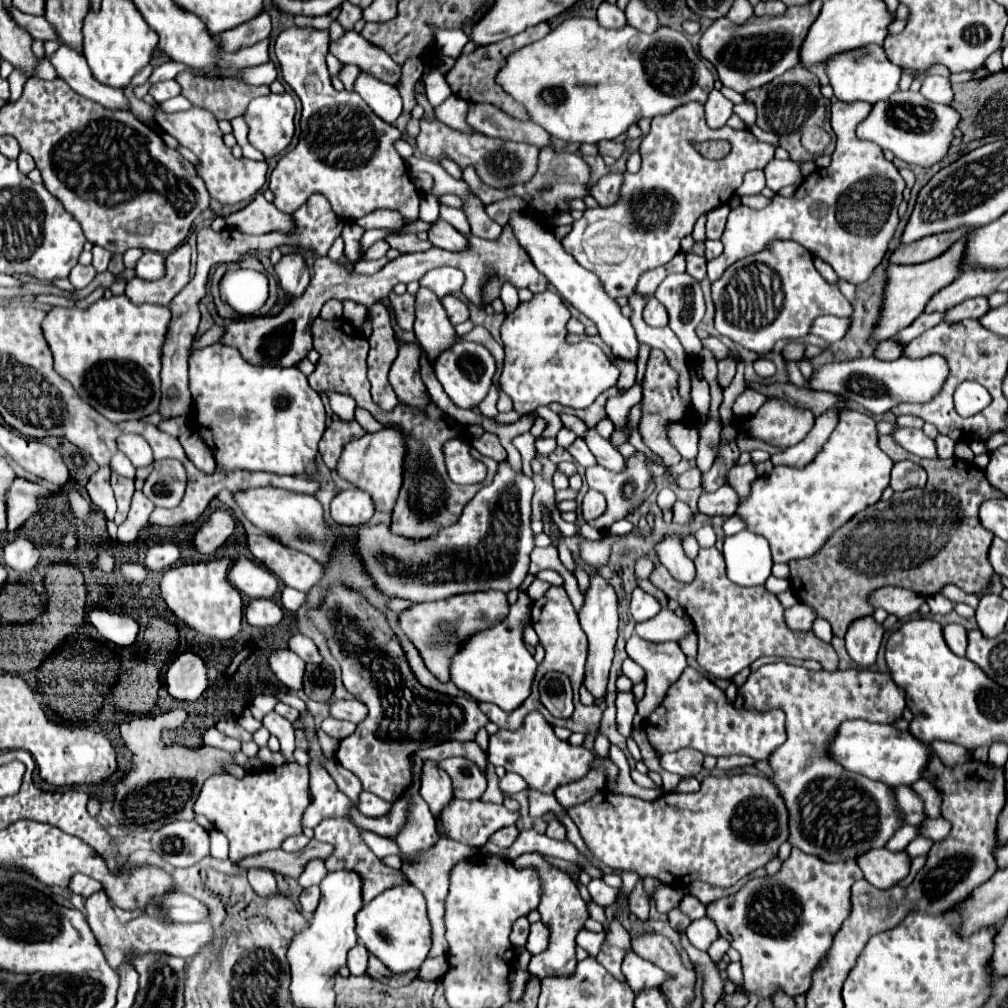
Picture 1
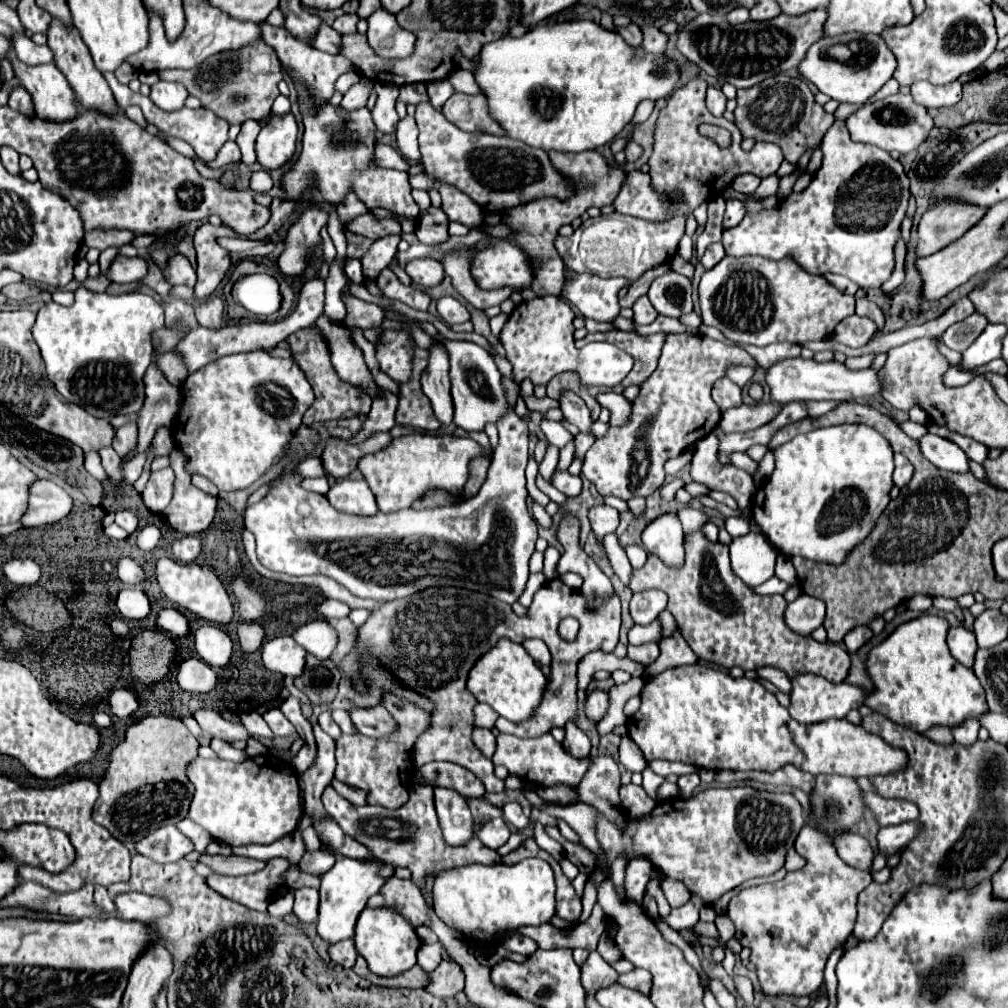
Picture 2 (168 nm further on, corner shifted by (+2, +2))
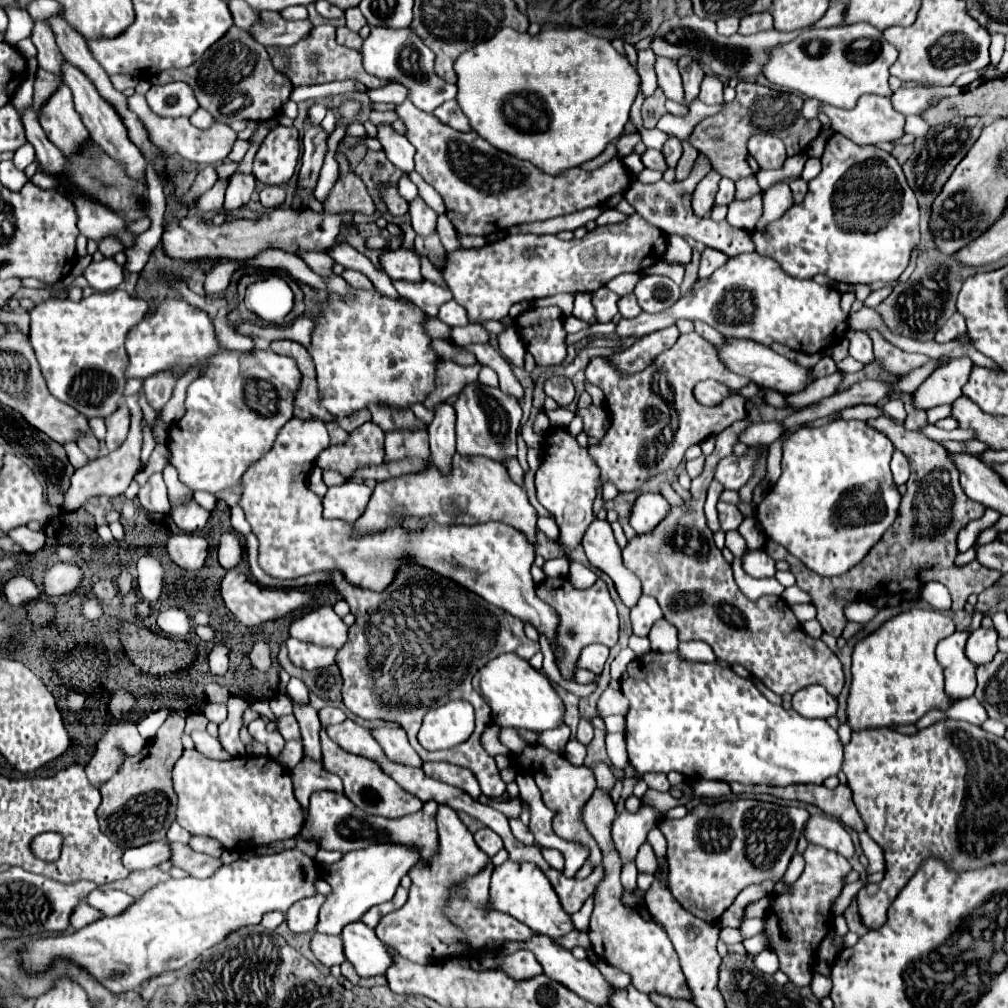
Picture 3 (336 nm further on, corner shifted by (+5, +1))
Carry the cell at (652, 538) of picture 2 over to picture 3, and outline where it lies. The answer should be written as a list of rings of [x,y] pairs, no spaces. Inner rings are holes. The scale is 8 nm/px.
[[[642,493],[636,497],[632,511],[628,515],[628,523],[636,533],[646,533],[666,517],[670,505],[660,493]]]

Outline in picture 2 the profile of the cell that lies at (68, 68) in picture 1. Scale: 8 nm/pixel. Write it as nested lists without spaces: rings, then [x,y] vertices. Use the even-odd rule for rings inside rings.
[[[25,34],[15,36],[15,52],[19,60],[25,64],[45,64],[45,62],[55,62],[55,56],[49,46],[37,46],[31,38]]]

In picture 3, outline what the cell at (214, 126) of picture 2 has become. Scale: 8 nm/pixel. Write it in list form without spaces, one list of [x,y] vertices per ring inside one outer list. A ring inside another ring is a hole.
[[[134,93],[132,97],[128,97],[128,105],[130,109],[134,109],[134,113],[138,113],[138,117],[142,117],[142,123],[146,125],[146,129],[150,129],[150,139],[156,143],[156,145],[162,145],[162,149],[166,149],[166,153],[178,153],[182,155],[184,159],[188,161],[194,161],[194,163],[206,163],[206,165],[214,165],[222,159],[228,157],[228,153],[232,151],[234,147],[234,141],[238,139],[238,135],[228,127],[228,125],[222,125],[222,123],[214,123],[208,131],[202,131],[202,129],[196,129],[188,119],[180,117],[180,119],[164,119],[164,117],[154,117],[154,113],[150,113],[150,107],[146,105],[146,99],[144,95],[138,95]]]

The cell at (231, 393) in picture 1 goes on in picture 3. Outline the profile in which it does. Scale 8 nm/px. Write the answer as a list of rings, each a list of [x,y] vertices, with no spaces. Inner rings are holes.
[[[166,297],[154,311],[150,311],[138,325],[134,325],[126,337],[128,367],[124,369],[126,379],[148,379],[162,371],[180,369],[180,375],[186,375],[188,369],[200,367],[200,375],[190,383],[186,391],[186,413],[184,417],[170,427],[168,449],[170,463],[176,467],[180,481],[192,491],[218,493],[228,487],[238,487],[242,473],[258,461],[264,453],[270,451],[278,429],[292,417],[294,393],[298,393],[300,373],[296,361],[274,351],[230,351],[222,349],[216,339],[212,319],[206,311],[188,305],[184,299]]]

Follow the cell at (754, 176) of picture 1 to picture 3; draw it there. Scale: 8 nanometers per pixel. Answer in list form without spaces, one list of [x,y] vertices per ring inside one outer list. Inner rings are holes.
[[[752,175],[752,177],[746,177],[746,179],[740,179],[740,181],[736,181],[736,195],[734,195],[734,199],[738,199],[738,201],[744,201],[744,199],[750,199],[750,197],[754,197],[754,195],[758,195],[762,189],[758,187],[758,183],[756,183],[756,177]]]

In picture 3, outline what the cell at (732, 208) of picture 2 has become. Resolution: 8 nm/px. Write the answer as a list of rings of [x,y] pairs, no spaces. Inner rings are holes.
[[[700,153],[700,157],[696,159],[696,165],[690,173],[688,179],[684,181],[678,181],[678,183],[666,183],[666,181],[658,181],[654,185],[644,185],[640,181],[634,181],[630,185],[630,189],[624,193],[624,199],[646,219],[650,221],[654,227],[658,227],[660,231],[664,231],[666,235],[670,233],[678,233],[682,237],[692,237],[694,241],[710,247],[710,249],[716,249],[716,251],[722,251],[726,253],[728,257],[736,257],[740,253],[752,253],[754,251],[754,241],[752,241],[752,233],[750,231],[744,231],[744,229],[734,229],[732,225],[728,225],[726,221],[720,221],[720,223],[714,223],[710,217],[696,217],[692,213],[692,191],[696,189],[698,181],[712,169],[710,165],[710,159],[706,155]]]

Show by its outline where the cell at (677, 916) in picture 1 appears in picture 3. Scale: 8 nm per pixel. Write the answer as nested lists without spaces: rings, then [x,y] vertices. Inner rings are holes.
[[[724,927],[719,933],[719,939],[727,945],[741,943],[743,937],[741,936],[739,928]]]

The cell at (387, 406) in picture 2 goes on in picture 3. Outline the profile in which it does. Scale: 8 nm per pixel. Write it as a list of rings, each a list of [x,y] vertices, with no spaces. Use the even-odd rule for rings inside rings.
[[[368,421],[354,433],[350,433],[346,443],[326,447],[318,455],[316,465],[320,469],[338,471],[342,477],[352,479],[356,469],[380,465],[382,459],[384,459],[384,433],[378,431],[378,427],[372,421]]]

